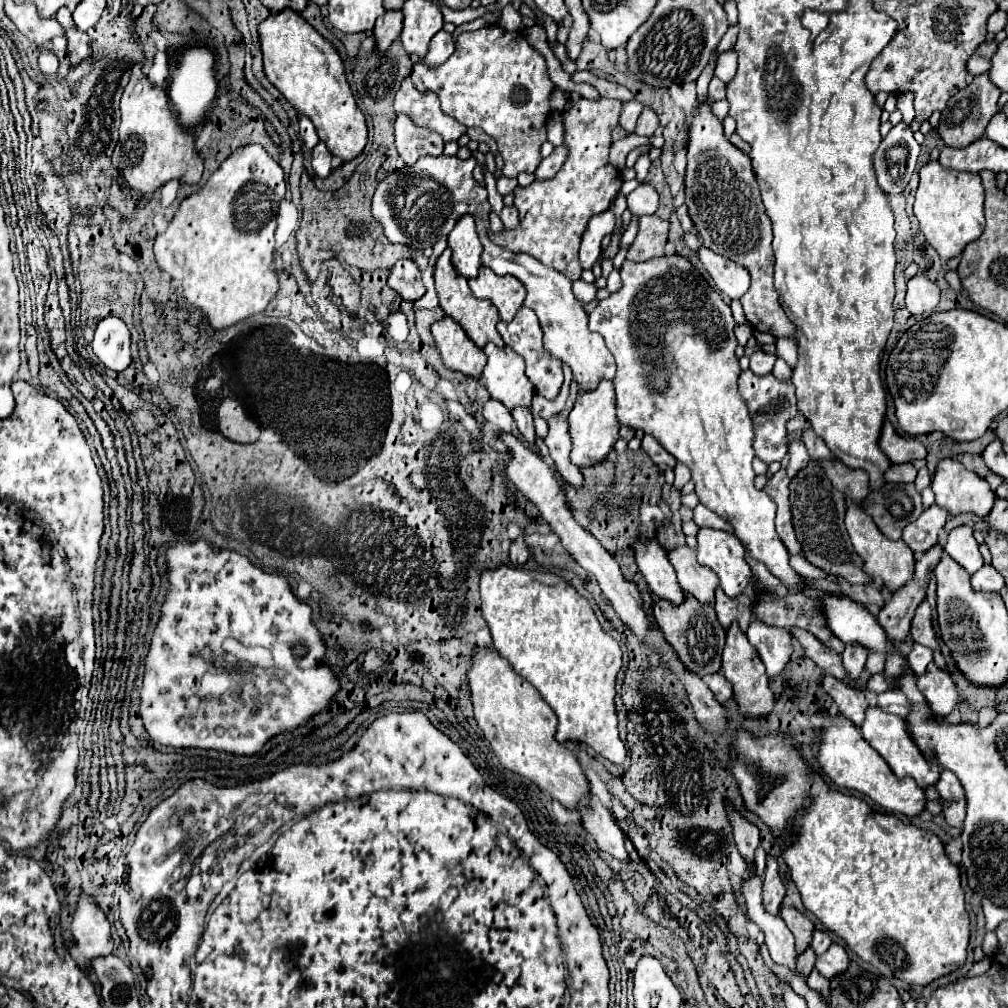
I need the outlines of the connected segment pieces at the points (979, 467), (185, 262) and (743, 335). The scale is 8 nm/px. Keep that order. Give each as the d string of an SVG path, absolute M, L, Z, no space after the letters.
M960 454L958 460L960 460L968 470L976 472L976 474L982 476L982 478L988 474L988 468L986 468L986 464L984 464L984 460L982 460L980 454Z
M246 144L234 150L208 182L194 194L182 200L168 228L158 234L154 254L164 272L182 284L184 296L190 304L198 306L214 328L228 328L240 320L266 310L278 292L278 276L272 272L274 260L274 230L278 204L284 198L286 180L282 166L260 146Z
M749 323L735 326L734 333L739 345L745 346L749 338L753 336L753 329L749 327Z

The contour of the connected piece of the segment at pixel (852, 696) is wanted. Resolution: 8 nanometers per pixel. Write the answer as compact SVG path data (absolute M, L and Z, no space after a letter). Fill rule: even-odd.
M826 674L822 676L822 688L826 694L830 694L830 698L838 704L840 714L844 714L848 720L852 720L856 726L862 724L862 718L866 714L868 702L864 696L864 690L856 690L850 688L846 682L836 680L834 676Z

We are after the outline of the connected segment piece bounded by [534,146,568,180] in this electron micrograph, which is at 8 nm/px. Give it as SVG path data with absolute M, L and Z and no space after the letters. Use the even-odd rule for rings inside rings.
M558 146L554 148L554 152L548 158L542 158L538 170L534 172L538 180L546 180L546 178L554 178L556 172L562 168L562 164L566 162L568 156L568 148L566 146Z

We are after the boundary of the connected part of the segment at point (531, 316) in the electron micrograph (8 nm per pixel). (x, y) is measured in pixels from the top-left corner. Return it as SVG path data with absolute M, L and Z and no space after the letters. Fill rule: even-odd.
M522 306L512 322L498 322L496 328L498 328L502 340L526 360L526 376L536 386L536 394L540 394L540 396L544 396L548 400L554 400L558 396L558 392L560 392L562 382L564 382L562 362L558 358L554 358L550 352L544 350L544 346L542 346L542 328L540 328L540 322L538 322L534 310Z

